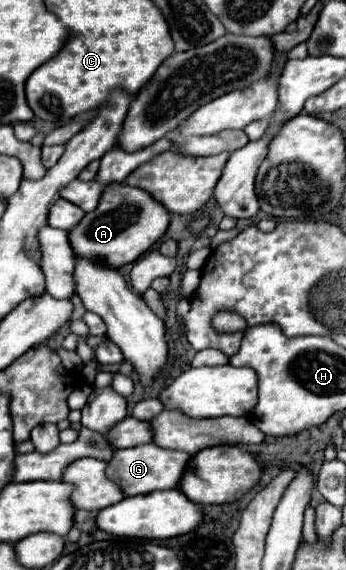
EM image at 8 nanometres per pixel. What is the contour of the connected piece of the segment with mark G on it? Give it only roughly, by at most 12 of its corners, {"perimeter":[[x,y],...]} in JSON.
{"perimeter":[[149,442],[117,450],[125,496],[177,488],[191,454]]}

